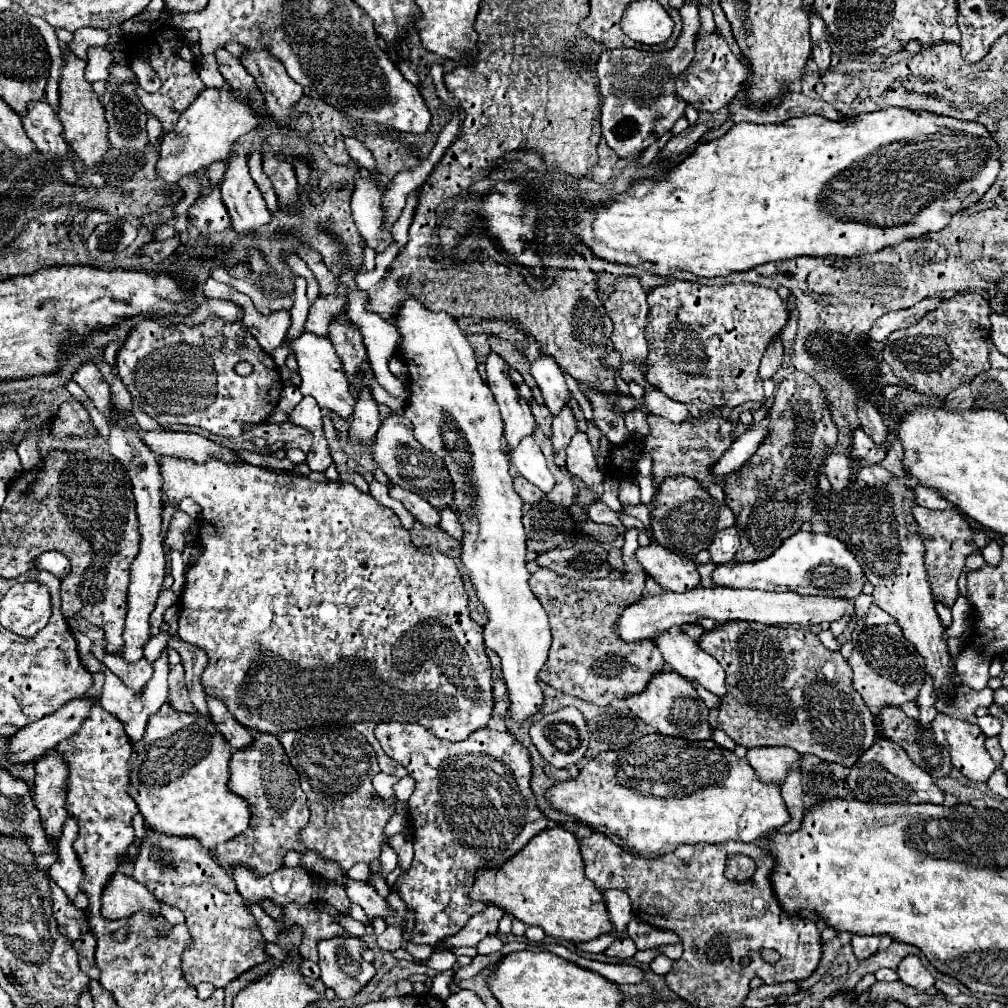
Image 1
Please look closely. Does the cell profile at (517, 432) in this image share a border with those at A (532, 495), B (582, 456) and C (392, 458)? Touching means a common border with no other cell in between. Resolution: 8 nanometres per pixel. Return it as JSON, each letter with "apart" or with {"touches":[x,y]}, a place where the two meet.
{"A":"apart","B":"apart","C":"apart"}

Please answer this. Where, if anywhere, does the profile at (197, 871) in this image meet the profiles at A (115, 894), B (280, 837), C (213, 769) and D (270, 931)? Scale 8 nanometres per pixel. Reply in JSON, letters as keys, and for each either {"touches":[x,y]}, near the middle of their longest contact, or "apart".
{"A":{"touches":[145,887]},"B":{"touches":[220,865]},"C":{"touches":[179,836]},"D":{"touches":[257,924]}}

